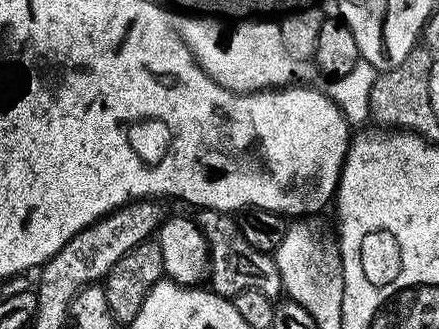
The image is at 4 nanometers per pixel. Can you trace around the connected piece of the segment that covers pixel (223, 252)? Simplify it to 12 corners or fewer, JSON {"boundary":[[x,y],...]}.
{"boundary":[[198,210],[207,283],[231,301],[247,289],[276,300],[272,254],[249,244],[232,214]]}

